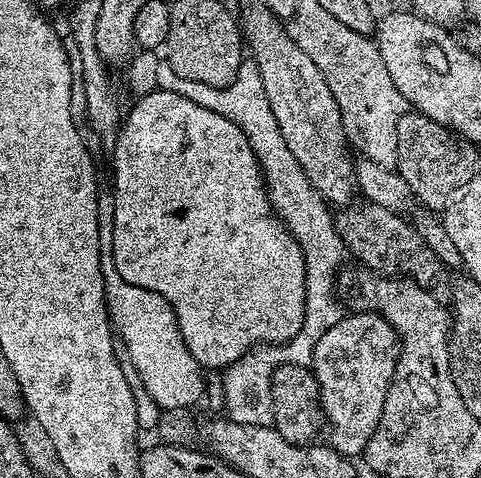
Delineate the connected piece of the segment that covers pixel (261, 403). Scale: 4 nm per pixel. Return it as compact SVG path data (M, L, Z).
M162 62L158 66L156 86L161 92L182 94L190 98L190 102L198 102L198 106L206 106L206 110L214 110L237 124L242 134L246 134L256 161L260 163L260 173L264 176L264 186L268 189L272 211L296 240L300 236L308 236L308 240L304 240L304 244L308 244L308 261L304 263L308 275L306 306L298 334L294 334L294 338L290 338L286 344L257 346L222 372L227 419L243 425L266 427L272 423L270 382L274 370L284 365L307 367L311 363L314 346L318 346L318 338L322 338L322 334L326 334L330 326L342 319L336 292L338 293L338 273L345 267L346 249L336 229L333 213L328 213L329 205L318 195L310 178L306 178L302 166L298 166L298 158L290 154L290 146L286 146L282 130L278 130L278 121L274 119L268 105L255 63L241 64L234 82L230 82L226 87L211 88L202 82L190 82L190 78L174 74L172 67L167 62Z

